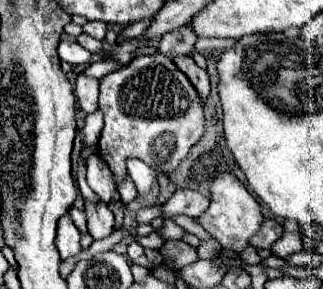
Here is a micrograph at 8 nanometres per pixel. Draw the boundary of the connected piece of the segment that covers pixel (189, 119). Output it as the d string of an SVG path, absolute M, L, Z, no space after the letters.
M163 54L137 56L131 64L105 74L99 80L99 110L105 120L99 156L107 162L115 180L125 176L127 158L139 158L159 174L173 172L205 128L199 94L173 60Z

